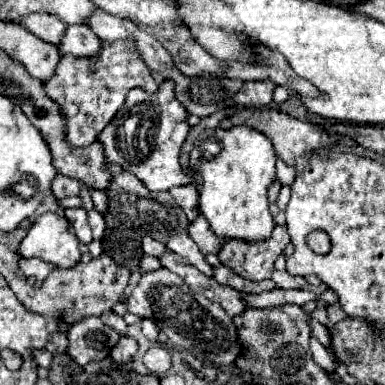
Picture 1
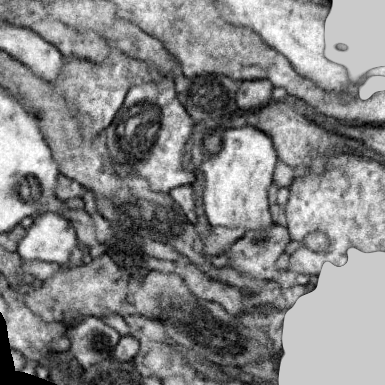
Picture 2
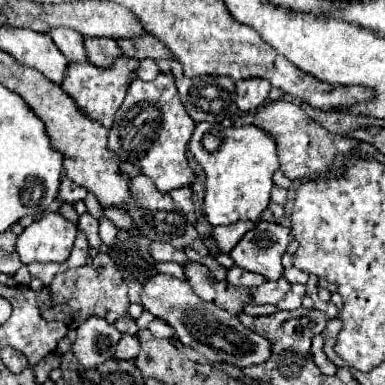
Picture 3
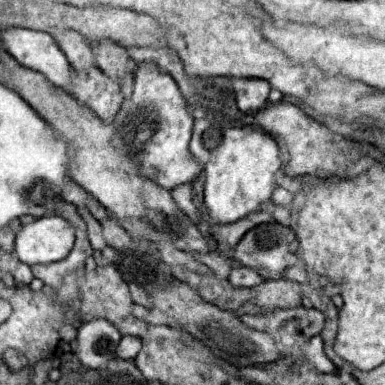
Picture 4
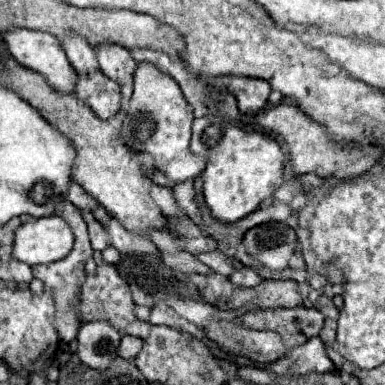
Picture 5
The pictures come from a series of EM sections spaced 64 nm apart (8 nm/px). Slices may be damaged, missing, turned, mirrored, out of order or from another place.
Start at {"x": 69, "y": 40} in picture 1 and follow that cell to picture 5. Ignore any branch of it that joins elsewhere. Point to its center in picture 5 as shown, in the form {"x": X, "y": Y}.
{"x": 118, "y": 64}

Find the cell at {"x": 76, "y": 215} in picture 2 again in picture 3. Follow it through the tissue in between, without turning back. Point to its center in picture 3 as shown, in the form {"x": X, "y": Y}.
{"x": 89, "y": 226}

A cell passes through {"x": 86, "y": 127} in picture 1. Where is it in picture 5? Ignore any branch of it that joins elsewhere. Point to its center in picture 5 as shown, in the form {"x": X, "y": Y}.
{"x": 104, "y": 96}

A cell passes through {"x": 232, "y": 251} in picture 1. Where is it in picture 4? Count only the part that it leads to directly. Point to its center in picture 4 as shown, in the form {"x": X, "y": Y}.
{"x": 266, "y": 246}

